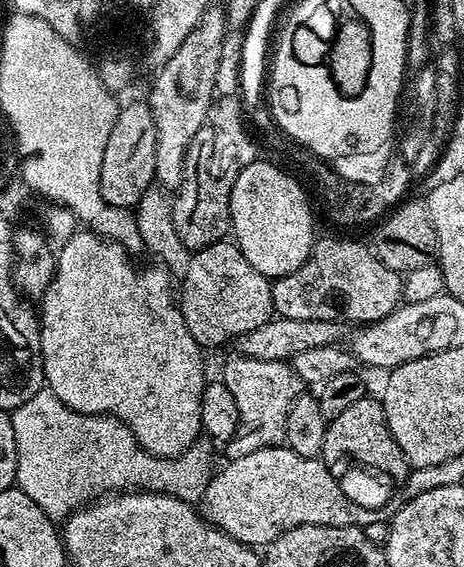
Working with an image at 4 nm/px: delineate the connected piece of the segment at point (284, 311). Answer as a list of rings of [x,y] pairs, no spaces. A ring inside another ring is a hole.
[[[327,236],[316,239],[309,258],[296,270],[278,277],[271,285],[273,306],[279,316],[298,320],[342,320],[355,326],[372,324],[394,311],[404,299],[404,277],[385,262],[381,262],[370,247],[347,236]]]

